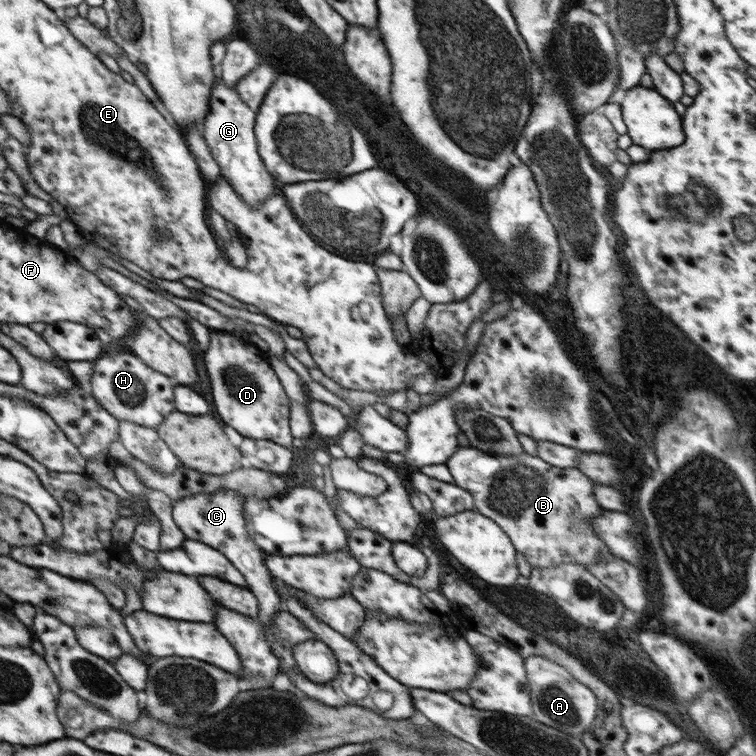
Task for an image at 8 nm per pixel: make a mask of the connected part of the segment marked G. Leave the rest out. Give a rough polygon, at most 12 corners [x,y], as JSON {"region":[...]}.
{"region":[[212,85],[203,137],[245,204],[278,186],[258,152],[256,112]]}

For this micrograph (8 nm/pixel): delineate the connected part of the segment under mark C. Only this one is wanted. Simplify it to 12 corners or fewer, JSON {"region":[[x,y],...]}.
{"region":[[232,490],[173,503],[186,538],[218,550],[245,576],[266,628],[284,607],[266,554],[248,536]]}

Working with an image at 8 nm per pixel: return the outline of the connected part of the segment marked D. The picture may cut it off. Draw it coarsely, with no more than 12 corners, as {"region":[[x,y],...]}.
{"region":[[210,332],[218,416],[291,448],[289,396],[249,340]]}

